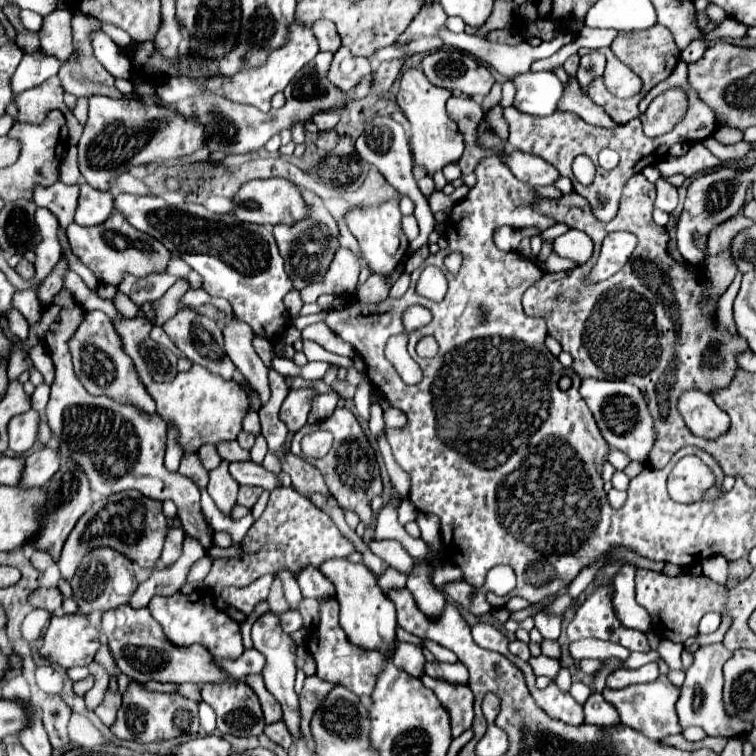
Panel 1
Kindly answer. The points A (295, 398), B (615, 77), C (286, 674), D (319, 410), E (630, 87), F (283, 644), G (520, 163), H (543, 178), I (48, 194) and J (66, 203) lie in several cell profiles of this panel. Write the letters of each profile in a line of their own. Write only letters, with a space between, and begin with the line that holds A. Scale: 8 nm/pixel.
A
B E
C F
D
G H
I J

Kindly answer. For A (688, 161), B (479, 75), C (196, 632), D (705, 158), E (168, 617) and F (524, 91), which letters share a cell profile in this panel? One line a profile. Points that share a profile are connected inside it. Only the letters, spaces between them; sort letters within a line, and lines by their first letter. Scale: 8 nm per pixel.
A D
B
C E
F

